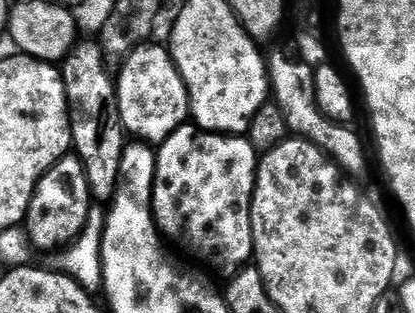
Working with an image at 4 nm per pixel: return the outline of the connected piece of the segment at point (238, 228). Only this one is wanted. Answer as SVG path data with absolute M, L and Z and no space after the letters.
M194 125L177 128L157 147L151 198L155 226L207 267L234 273L248 266L255 254L251 202L259 161L246 137L217 135Z

